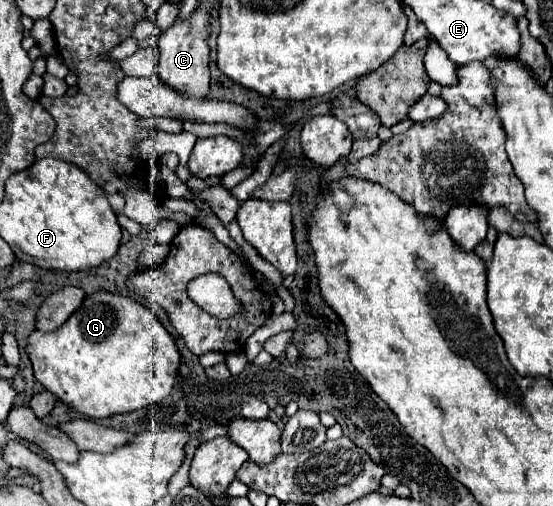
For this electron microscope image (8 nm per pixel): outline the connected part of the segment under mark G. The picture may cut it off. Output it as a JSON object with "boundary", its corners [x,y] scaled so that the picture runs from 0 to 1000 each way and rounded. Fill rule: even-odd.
{"boundary":[[[193,575],[165,579],[150,603],[99,654],[60,654],[49,670],[49,702],[60,721],[63,749],[114,796],[143,812],[146,820],[186,828],[212,816],[248,812],[255,804],[288,796],[309,777],[320,753],[320,729],[327,717],[316,670],[277,626],[277,619],[251,595]]]}

